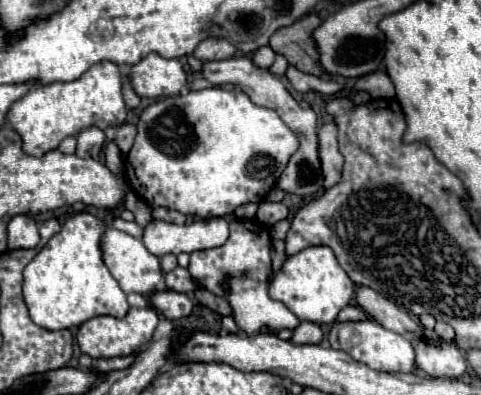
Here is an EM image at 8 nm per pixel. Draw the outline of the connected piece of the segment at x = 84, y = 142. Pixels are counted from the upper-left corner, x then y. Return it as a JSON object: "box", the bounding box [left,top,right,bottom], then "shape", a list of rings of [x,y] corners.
{"box":[77,127,105,159],"shape":[[[89,127],[85,131],[81,131],[81,135],[77,135],[77,157],[93,157],[97,159],[99,153],[105,147],[105,133],[97,127]]]}

